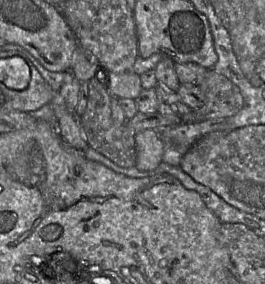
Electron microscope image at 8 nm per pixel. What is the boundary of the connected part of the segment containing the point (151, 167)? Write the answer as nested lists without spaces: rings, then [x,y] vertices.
[[[148,129],[135,134],[136,162],[135,168],[140,171],[154,171],[161,163],[164,154],[164,143],[159,131]]]

